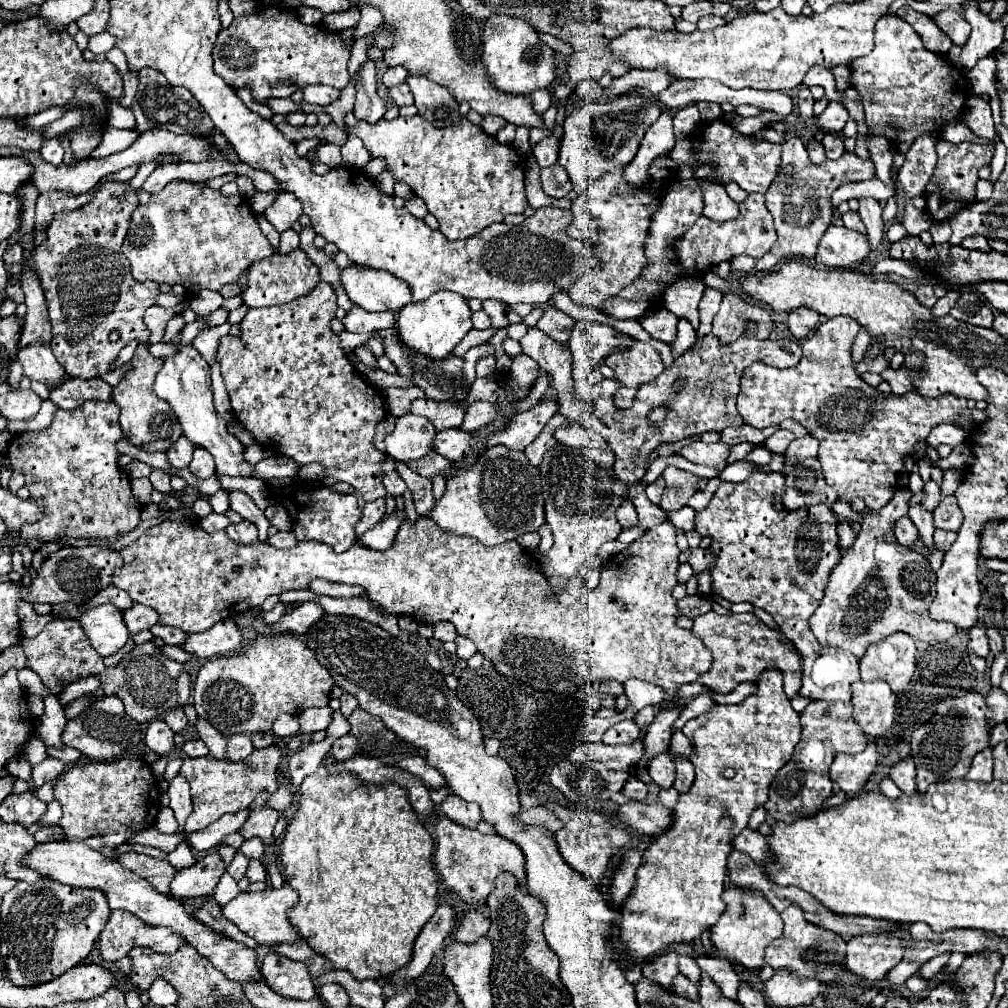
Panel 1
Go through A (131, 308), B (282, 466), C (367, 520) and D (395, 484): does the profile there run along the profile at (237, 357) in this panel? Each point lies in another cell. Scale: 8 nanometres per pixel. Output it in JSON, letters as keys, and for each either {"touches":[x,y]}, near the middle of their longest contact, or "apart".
{"A":"apart","B":{"touches":[289,458]},"C":{"touches":[375,499]},"D":{"touches":[383,474]}}

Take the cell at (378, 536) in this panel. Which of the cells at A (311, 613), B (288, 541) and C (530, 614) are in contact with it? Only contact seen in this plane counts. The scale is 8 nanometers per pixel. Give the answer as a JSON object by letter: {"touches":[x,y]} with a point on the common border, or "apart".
{"A":"apart","B":"apart","C":{"touches":[384,548]}}

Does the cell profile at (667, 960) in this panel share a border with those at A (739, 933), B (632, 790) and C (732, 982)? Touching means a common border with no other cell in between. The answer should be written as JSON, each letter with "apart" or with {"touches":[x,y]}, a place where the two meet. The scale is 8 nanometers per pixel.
{"A":"apart","B":"apart","C":"apart"}

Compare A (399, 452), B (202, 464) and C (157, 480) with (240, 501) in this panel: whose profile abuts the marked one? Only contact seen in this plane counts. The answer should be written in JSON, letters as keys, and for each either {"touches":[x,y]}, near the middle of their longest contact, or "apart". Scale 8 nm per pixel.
{"A":"apart","B":"apart","C":"apart"}

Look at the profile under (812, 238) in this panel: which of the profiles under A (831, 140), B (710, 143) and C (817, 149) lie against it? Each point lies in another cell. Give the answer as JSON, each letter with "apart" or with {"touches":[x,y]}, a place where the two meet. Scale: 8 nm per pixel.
{"A":{"touches":[836,158]},"B":{"touches":[777,169]},"C":{"touches":[811,159]}}

